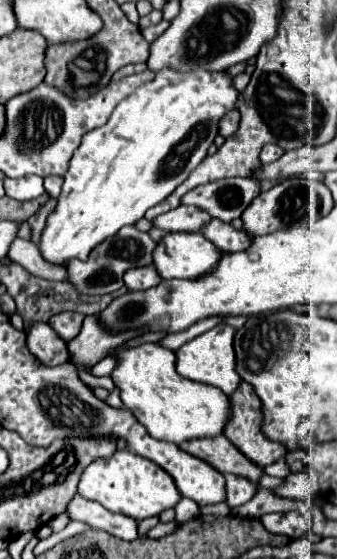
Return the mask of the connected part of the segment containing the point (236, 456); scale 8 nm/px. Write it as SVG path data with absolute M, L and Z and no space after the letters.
M225 436L215 438L203 438L203 440L189 440L185 444L179 444L181 450L193 454L195 458L205 460L219 472L231 472L237 476L243 476L251 482L257 482L263 470L249 462Z

